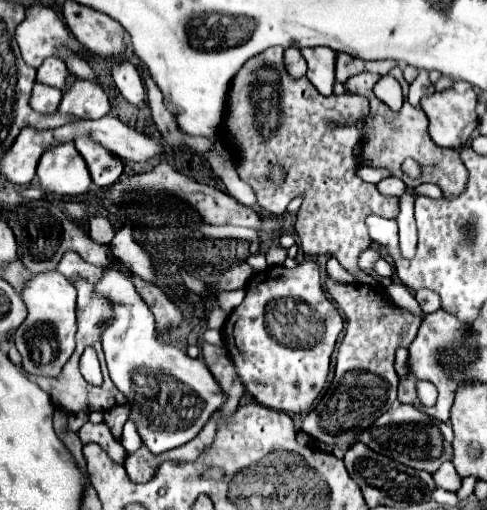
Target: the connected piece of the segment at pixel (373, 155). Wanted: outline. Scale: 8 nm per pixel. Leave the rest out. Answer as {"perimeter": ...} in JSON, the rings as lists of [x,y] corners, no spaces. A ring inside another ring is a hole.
{"perimeter":[[[396,66],[388,72],[390,76],[394,76],[400,84],[402,84],[402,90],[404,90],[404,106],[400,112],[392,112],[382,100],[378,100],[372,92],[372,86],[378,82],[380,74],[370,74],[370,72],[362,72],[362,74],[356,74],[354,78],[350,78],[348,82],[344,82],[346,90],[348,92],[354,92],[354,94],[360,94],[364,98],[368,98],[370,102],[370,114],[368,118],[362,122],[362,162],[366,166],[372,166],[372,168],[386,168],[390,170],[390,176],[396,176],[400,180],[406,182],[408,188],[416,188],[418,184],[422,182],[432,182],[432,184],[438,184],[444,192],[446,198],[454,198],[458,196],[464,186],[466,186],[466,178],[468,178],[468,172],[466,172],[466,166],[462,164],[460,160],[460,154],[458,150],[448,150],[448,148],[440,148],[432,142],[430,134],[428,134],[428,118],[424,114],[422,108],[414,108],[410,106],[408,102],[408,82],[404,80],[402,76],[402,70]],[[404,158],[414,158],[420,162],[422,166],[422,176],[418,180],[412,180],[408,178],[402,170],[400,170],[400,164],[404,162]]]}

